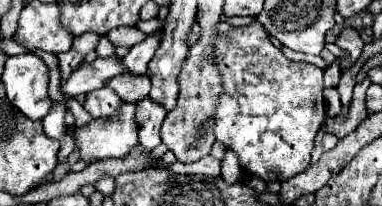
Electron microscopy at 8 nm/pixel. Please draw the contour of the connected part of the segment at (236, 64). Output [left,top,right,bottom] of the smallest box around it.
[213,17,325,181]

